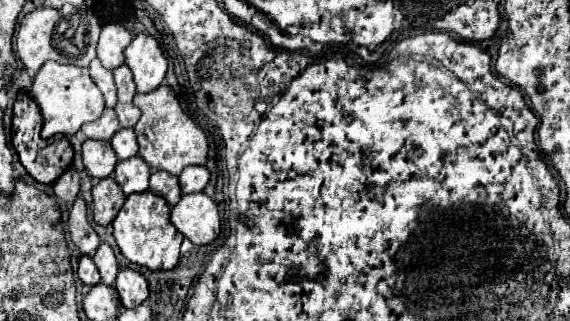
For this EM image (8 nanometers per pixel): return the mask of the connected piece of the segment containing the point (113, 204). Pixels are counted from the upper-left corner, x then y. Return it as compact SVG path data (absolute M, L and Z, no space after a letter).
M111 177L101 179L93 187L93 215L95 215L95 223L109 225L115 219L115 215L119 213L119 209L123 207L123 203L125 203L125 195L117 187L115 179L111 179Z

